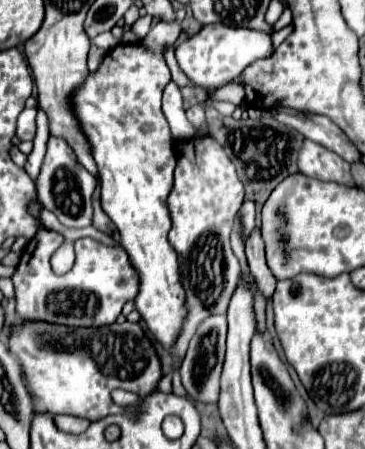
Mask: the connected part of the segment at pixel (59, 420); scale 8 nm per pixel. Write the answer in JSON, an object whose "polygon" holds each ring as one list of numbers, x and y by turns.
{"polygon":[[54,415,54,421,56,421,56,427,66,433,82,433,90,425,88,419,80,419,80,417,72,417,72,415]]}

